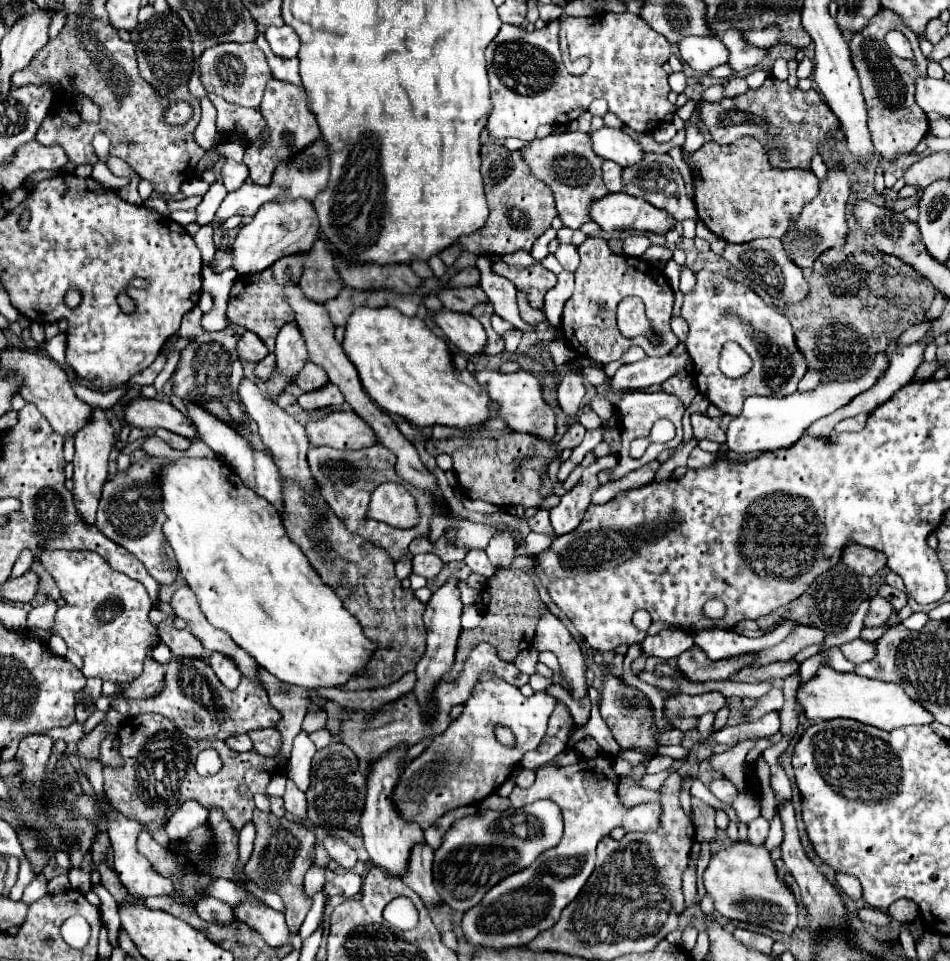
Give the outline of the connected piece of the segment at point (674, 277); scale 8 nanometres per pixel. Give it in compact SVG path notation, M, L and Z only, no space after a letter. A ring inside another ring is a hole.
M673 259L667 263L667 267L665 267L665 277L669 279L669 283L671 283L671 287L677 291L677 287L679 287L679 271L681 271L681 265L677 265Z

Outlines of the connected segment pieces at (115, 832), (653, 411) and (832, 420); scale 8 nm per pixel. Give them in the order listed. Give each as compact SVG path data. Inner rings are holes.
M109 811L109 839L113 845L113 855L115 855L115 871L117 877L121 881L121 885L131 893L131 895L139 895L139 897L157 897L157 895L165 895L169 899L173 899L179 905L191 905L195 907L197 899L189 897L181 891L175 889L175 885L161 877L155 875L155 871L151 869L151 863L137 851L137 835L143 831L143 825L137 819L129 819L127 815L123 815L121 811Z
M633 391L633 393L625 393L625 395L621 395L621 399L617 401L617 411L619 411L623 417L621 417L621 423L619 423L619 427L621 427L621 449L619 449L619 455L617 455L617 465L611 469L611 479L613 479L613 481L615 481L615 479L621 479L623 475L627 475L629 471L633 471L633 469L637 469L637 467L643 467L645 463L657 459L657 455L659 455L661 451L665 451L665 449L675 449L675 447L683 441L681 419L683 419L685 407L681 405L681 401L679 401L675 395L671 395L671 393L667 393L667 391L657 391L657 393L639 393L639 391ZM659 419L669 419L669 421L675 425L675 429L677 429L675 439L671 439L671 441L667 441L667 443L663 443L663 445L661 445L661 443L651 443L649 449L647 449L647 453L645 453L641 459L631 459L631 457L629 457L629 443L631 443L633 439L637 439L637 437L649 437L653 423L659 421Z
M911 343L911 345L907 345L907 347L895 347L893 349L893 353L891 353L891 365L889 365L889 371L867 391L867 393L863 393L863 395L859 395L841 409L838 409L829 417L825 417L825 419L819 419L817 423L813 423L813 427L809 429L809 433L811 435L819 435L819 437L829 437L831 433L833 433L833 427L836 426L838 422L843 419L853 417L857 415L857 413L861 413L861 411L865 411L865 413L871 413L877 405L881 405L883 401L887 401L897 389L901 389L905 383L909 383L911 379L913 379L913 375L915 375L915 371L917 371L917 367L923 363L923 353L925 353L925 343Z

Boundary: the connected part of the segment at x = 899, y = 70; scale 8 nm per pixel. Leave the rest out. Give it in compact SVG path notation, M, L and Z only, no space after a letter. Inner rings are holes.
M881 9L861 31L853 35L849 49L851 49L851 61L861 79L861 89L869 111L869 129L873 135L873 145L877 147L877 153L883 159L895 161L899 155L911 153L929 131L927 115L915 101L915 81L923 73L927 73L929 59L921 53L917 37L913 37L913 33L905 25L901 25L901 19L897 19L893 11L885 9ZM891 29L901 31L909 39L917 65L913 65L913 61L909 59L901 59L895 53L891 53L891 49L885 43L885 33Z

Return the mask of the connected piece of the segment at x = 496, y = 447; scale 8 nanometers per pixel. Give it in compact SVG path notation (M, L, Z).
M577 421L567 429L563 438L553 447L545 447L541 439L533 439L531 435L521 433L505 433L499 439L489 437L475 437L475 439L441 439L441 441L427 441L427 451L431 455L447 453L453 459L453 469L457 473L459 487L465 497L469 499L481 499L495 503L499 507L503 505L523 505L527 509L535 507L555 507L559 503L557 495L551 495L549 499L539 497L539 485L541 485L541 467L547 467L557 449L574 449L583 440L586 429Z

